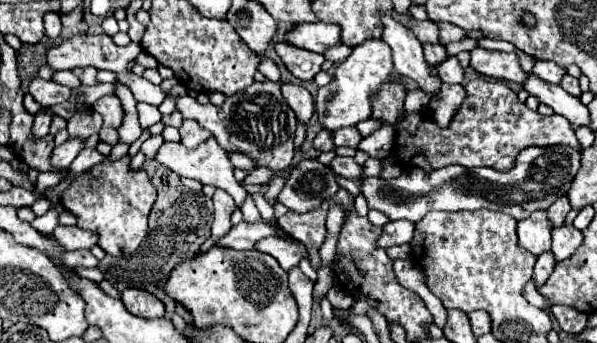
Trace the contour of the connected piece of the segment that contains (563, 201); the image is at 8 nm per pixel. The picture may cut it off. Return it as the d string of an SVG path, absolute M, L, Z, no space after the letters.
M565 195L559 197L559 199L547 209L547 213L549 213L549 221L551 221L551 227L561 227L563 221L565 221L565 215L567 215L569 211L571 211L571 205L569 205L567 197L565 197Z

